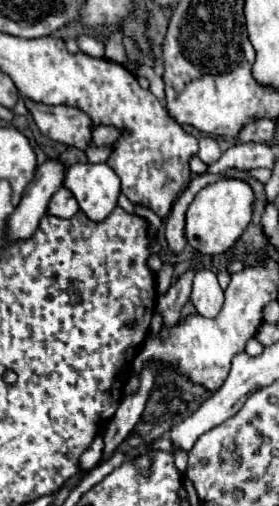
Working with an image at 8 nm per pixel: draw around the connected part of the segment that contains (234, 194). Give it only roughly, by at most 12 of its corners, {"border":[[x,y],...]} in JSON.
{"border":[[225,176],[203,186],[185,234],[223,254],[251,222],[253,188]]}

